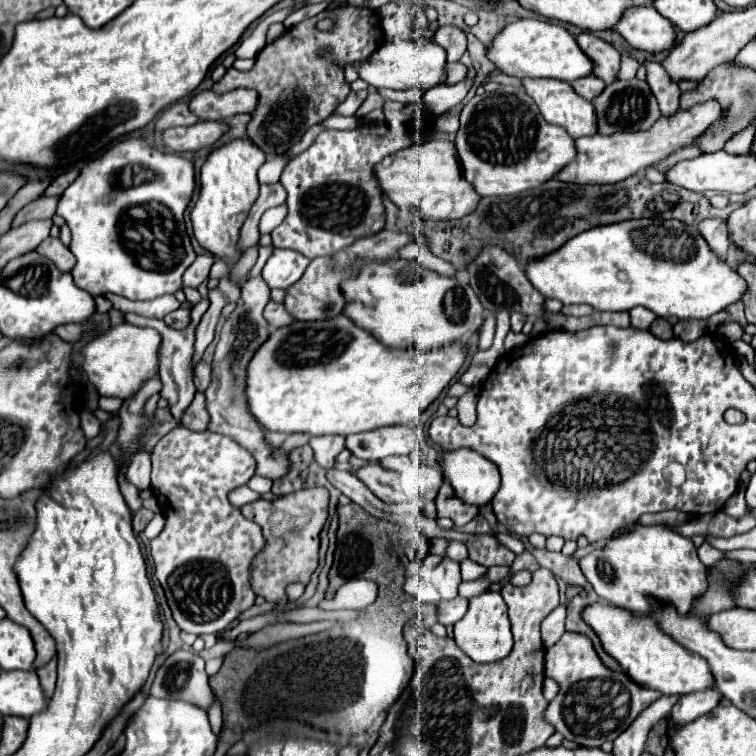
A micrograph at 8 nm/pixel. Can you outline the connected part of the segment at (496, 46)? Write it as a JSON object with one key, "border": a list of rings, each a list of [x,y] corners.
{"border":[[[522,18],[504,26],[488,46],[488,60],[494,66],[514,78],[554,78],[562,82],[572,82],[582,76],[592,74],[592,62],[580,50],[576,40],[558,24],[550,24],[538,18]]]}

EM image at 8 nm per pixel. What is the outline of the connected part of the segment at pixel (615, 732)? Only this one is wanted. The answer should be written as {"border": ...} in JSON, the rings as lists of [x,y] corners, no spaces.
{"border":[[[566,632],[554,646],[546,648],[544,672],[560,684],[558,696],[548,704],[546,720],[566,740],[586,748],[600,748],[604,742],[614,742],[644,708],[662,696],[656,690],[636,684],[628,676],[614,676],[612,690],[612,672],[596,656],[592,642],[574,632]]]}

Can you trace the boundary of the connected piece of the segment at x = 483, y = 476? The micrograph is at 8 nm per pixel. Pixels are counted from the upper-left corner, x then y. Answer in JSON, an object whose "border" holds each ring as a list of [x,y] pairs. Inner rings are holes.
{"border":[[[458,448],[440,458],[444,480],[466,504],[486,506],[500,488],[498,468],[474,450]]]}

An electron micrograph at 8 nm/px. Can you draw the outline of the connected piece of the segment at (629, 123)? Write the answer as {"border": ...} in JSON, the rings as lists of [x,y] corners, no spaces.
{"border":[[[638,78],[616,80],[614,84],[606,86],[604,92],[596,100],[592,100],[592,104],[596,108],[600,134],[612,134],[612,132],[620,132],[620,130],[628,130],[628,132],[648,130],[660,118],[660,110],[658,110],[656,98],[652,96],[652,90],[648,88],[646,82],[642,82]]]}

